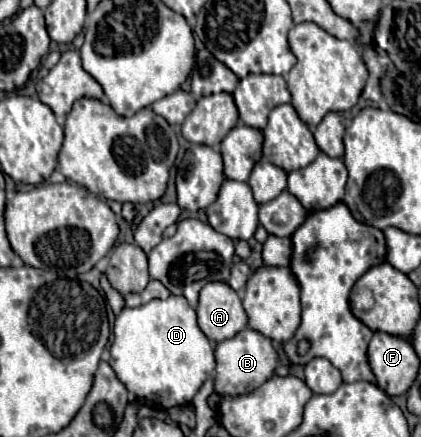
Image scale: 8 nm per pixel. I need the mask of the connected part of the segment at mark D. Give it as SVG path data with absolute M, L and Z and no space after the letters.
M169 295L167 299L153 299L147 305L141 307L125 307L113 327L115 339L111 345L111 359L109 365L117 371L117 377L127 387L129 393L133 393L141 403L147 403L157 409L169 409L175 405L189 405L195 393L201 389L201 385L213 375L215 357L213 347L205 333L197 325L195 309L189 307L185 297Z

